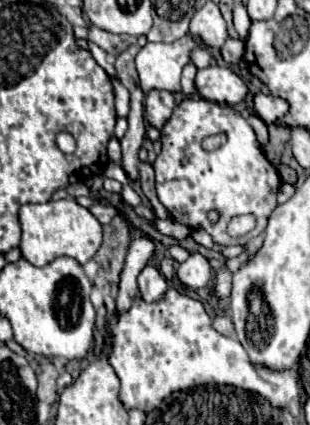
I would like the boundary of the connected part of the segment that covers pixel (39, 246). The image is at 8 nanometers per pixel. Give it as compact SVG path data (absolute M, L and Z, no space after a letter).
M73 197L23 205L19 211L19 219L23 227L23 237L19 245L21 253L29 263L37 267L43 267L63 255L73 257L81 265L85 265L97 253L103 239L103 227L97 221L97 217L89 209L81 207Z

